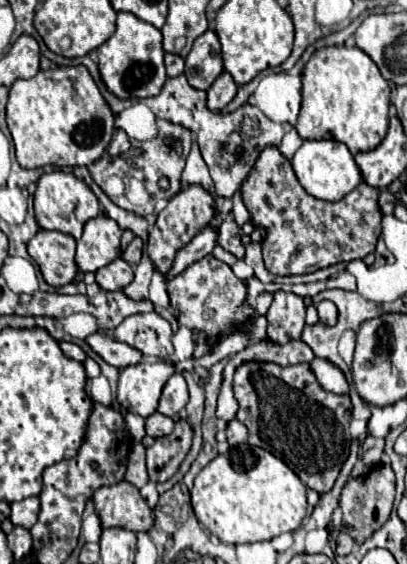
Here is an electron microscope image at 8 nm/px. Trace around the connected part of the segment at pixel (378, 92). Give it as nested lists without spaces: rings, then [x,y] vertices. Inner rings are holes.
[[[357,46],[317,50],[303,70],[303,102],[295,130],[303,140],[339,140],[351,154],[369,152],[387,134],[391,86]]]

